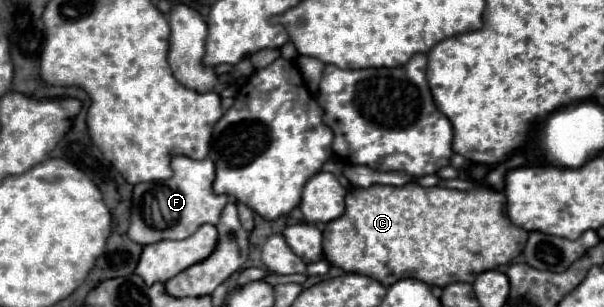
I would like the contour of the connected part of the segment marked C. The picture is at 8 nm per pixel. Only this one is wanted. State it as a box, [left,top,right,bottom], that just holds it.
[323,181,529,287]

